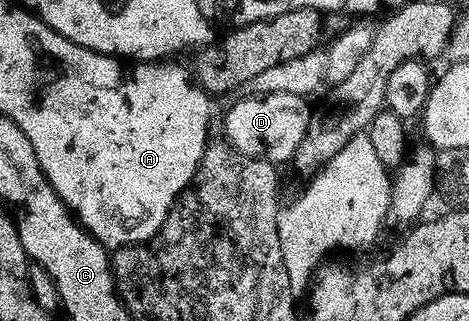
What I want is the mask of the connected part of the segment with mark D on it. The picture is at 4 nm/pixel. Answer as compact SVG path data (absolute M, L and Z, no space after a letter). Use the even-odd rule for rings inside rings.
M287 92L250 94L247 100L238 100L226 112L224 139L246 156L261 156L275 166L293 161L300 142L312 119L311 101L305 96Z

